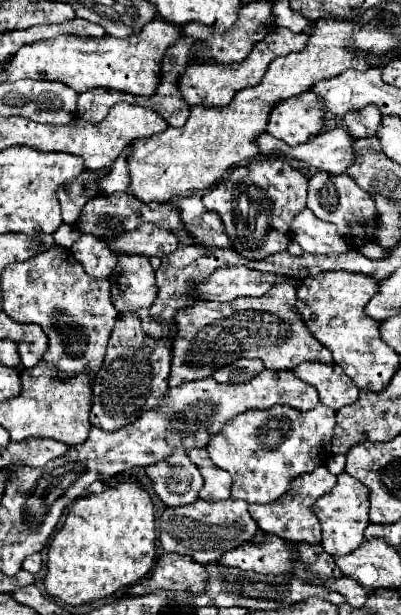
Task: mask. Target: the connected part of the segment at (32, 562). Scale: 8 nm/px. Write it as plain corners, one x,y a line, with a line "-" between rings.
32,553
32,555
26,557
24,563
22,563
22,569
30,571
30,573
34,573
34,575
40,571
40,567
42,567
42,555
40,555
40,553

